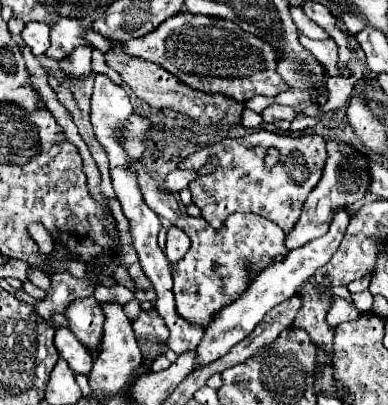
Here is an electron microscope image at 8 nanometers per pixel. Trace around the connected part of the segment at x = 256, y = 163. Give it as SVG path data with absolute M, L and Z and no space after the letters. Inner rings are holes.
M259 130L249 136L241 138L225 138L221 142L203 146L183 158L177 168L199 172L199 168L209 160L209 156L219 158L219 168L209 176L197 176L189 190L193 194L193 204L201 208L203 218L219 230L229 214L233 212L253 212L265 216L267 220L275 222L281 230L291 232L291 226L297 222L303 202L307 194L315 188L323 174L323 162L327 160L325 140L323 136L281 136L269 130ZM269 148L279 150L279 162L273 168L265 166L265 156Z

